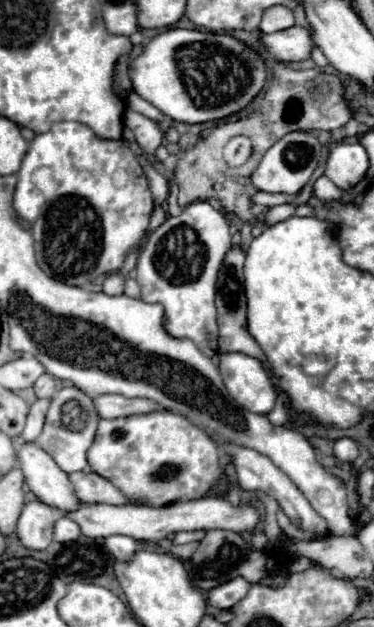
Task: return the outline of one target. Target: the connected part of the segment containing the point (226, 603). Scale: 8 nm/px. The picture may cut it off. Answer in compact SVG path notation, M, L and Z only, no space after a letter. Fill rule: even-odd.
M234 578L234 582L226 582L226 584L210 590L208 592L208 604L218 608L218 610L230 610L248 594L250 586L252 584L246 582L244 578Z

